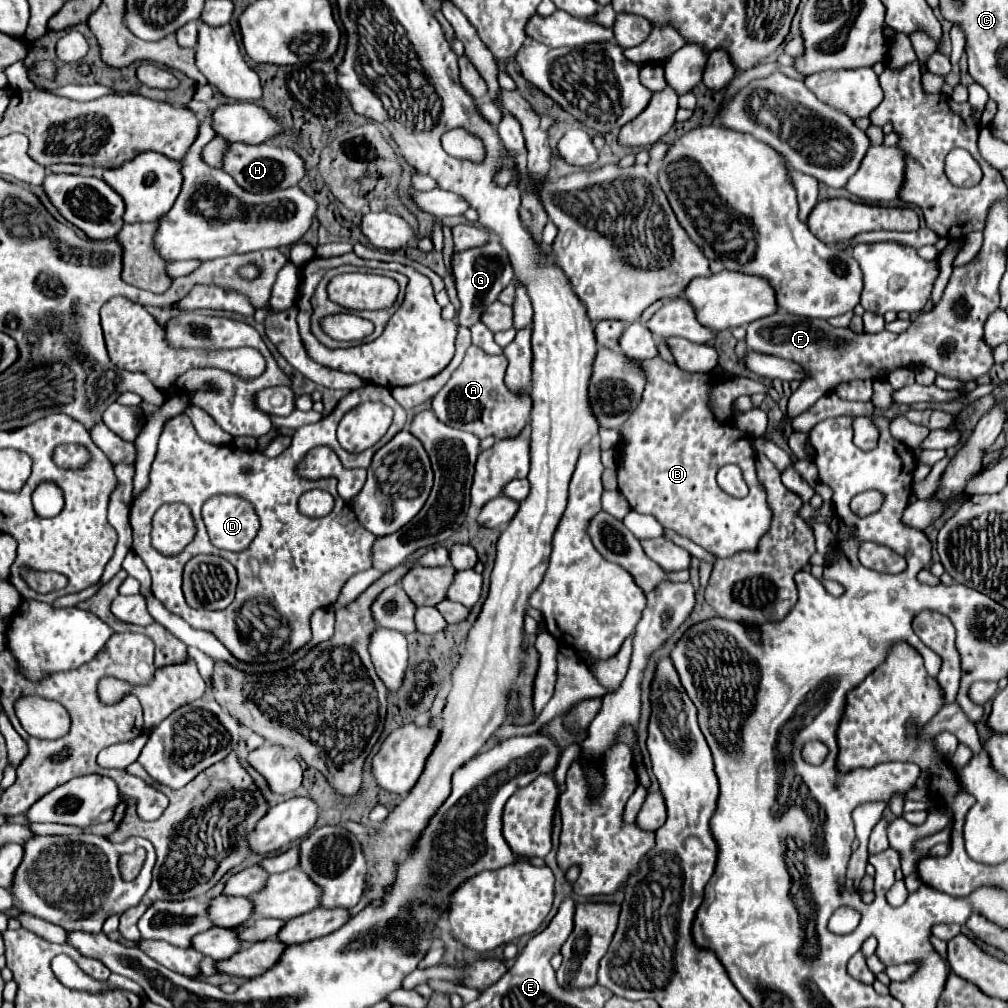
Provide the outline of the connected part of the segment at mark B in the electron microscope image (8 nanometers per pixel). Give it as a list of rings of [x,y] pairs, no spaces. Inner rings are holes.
[[[654,357],[642,363],[646,365],[648,383],[642,395],[642,403],[622,427],[624,443],[620,447],[618,491],[628,499],[634,511],[654,515],[662,527],[674,529],[716,557],[730,557],[736,551],[754,549],[760,537],[770,529],[772,515],[770,505],[766,503],[766,489],[762,483],[758,483],[758,475],[754,471],[754,449],[750,435],[744,435],[732,423],[718,423],[714,419],[712,411],[708,409],[708,391],[714,385],[712,375],[682,371],[676,365],[662,361],[662,357]],[[730,463],[742,469],[750,487],[750,493],[744,499],[730,497],[716,483],[718,469]]]

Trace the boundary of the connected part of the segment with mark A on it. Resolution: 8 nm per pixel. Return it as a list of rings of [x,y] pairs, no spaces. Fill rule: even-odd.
[[[472,345],[466,351],[466,357],[460,363],[460,367],[452,373],[448,383],[432,399],[432,409],[436,417],[450,427],[476,435],[478,439],[484,439],[488,435],[496,439],[520,435],[530,421],[532,401],[526,395],[518,397],[506,391],[504,383],[506,367],[508,359],[504,355],[488,355],[480,347]]]

